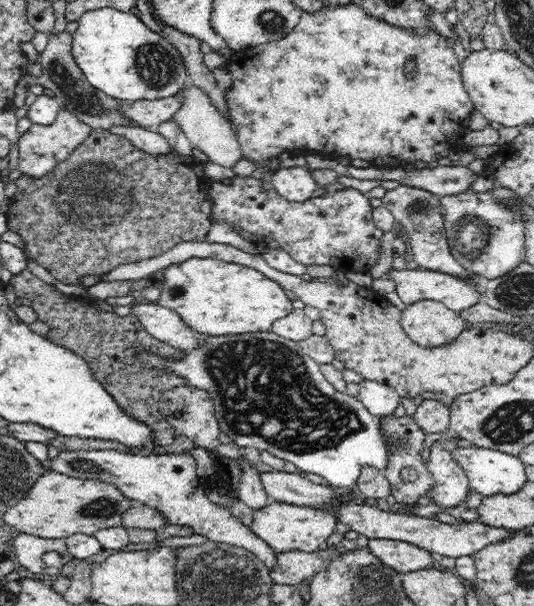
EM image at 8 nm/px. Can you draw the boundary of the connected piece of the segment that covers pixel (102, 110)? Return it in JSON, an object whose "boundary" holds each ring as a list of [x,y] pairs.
{"boundary":[[[68,32],[52,36],[49,44],[39,57],[39,62],[43,67],[42,74],[37,78],[37,84],[45,89],[53,91],[54,97],[65,105],[65,109],[72,112],[79,120],[88,124],[91,129],[108,129],[113,125],[132,125],[127,122],[118,112],[116,108],[120,103],[119,100],[107,96],[107,94],[93,89],[73,60],[71,48],[73,46],[73,37]]]}

